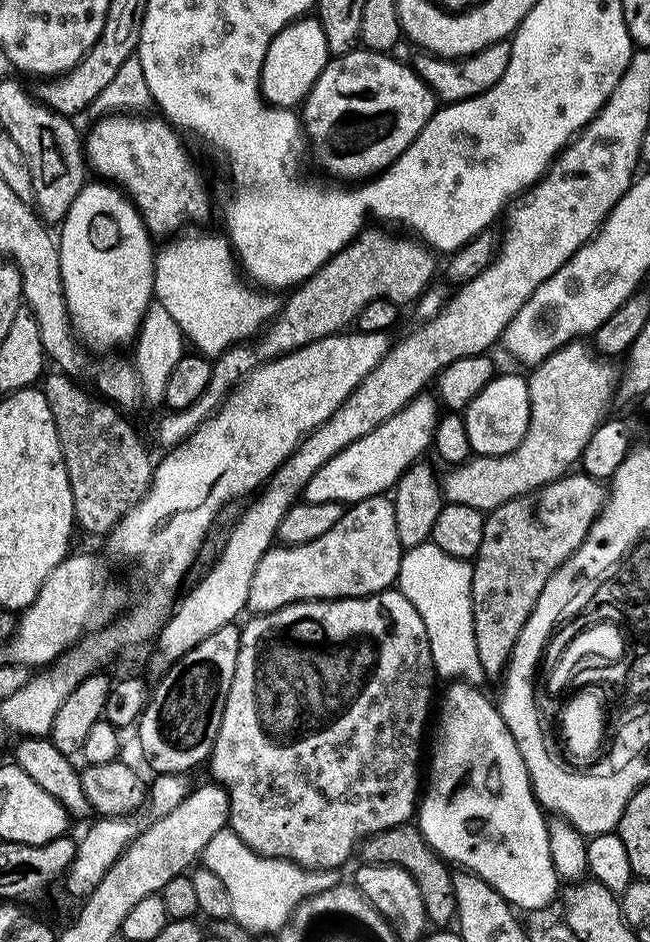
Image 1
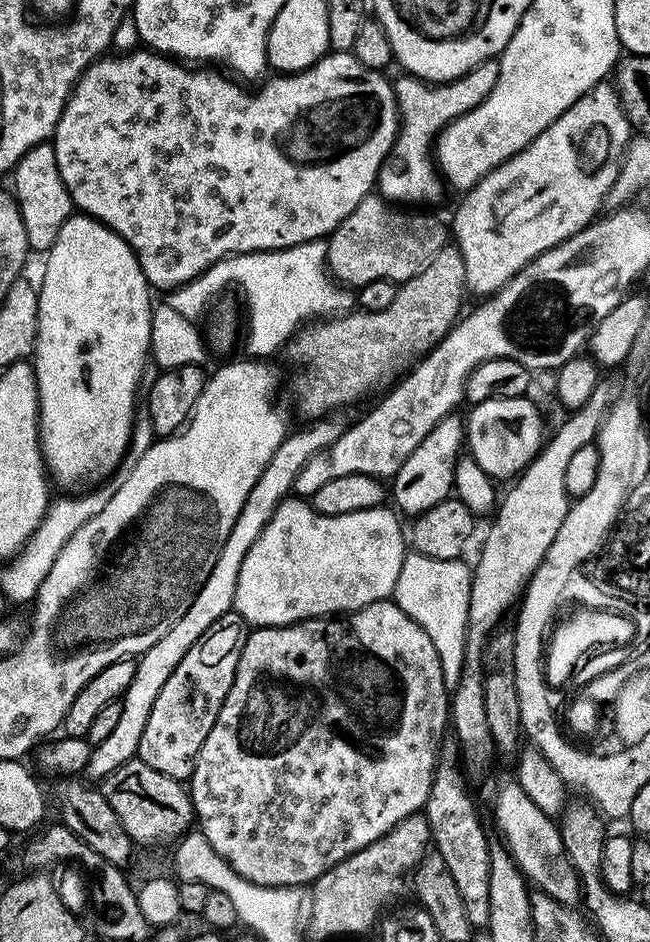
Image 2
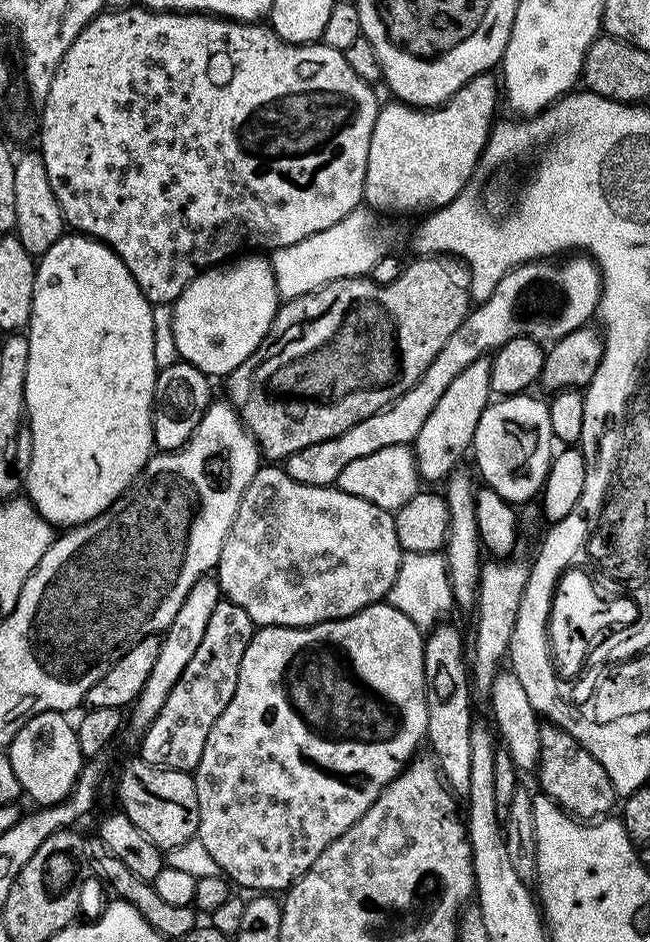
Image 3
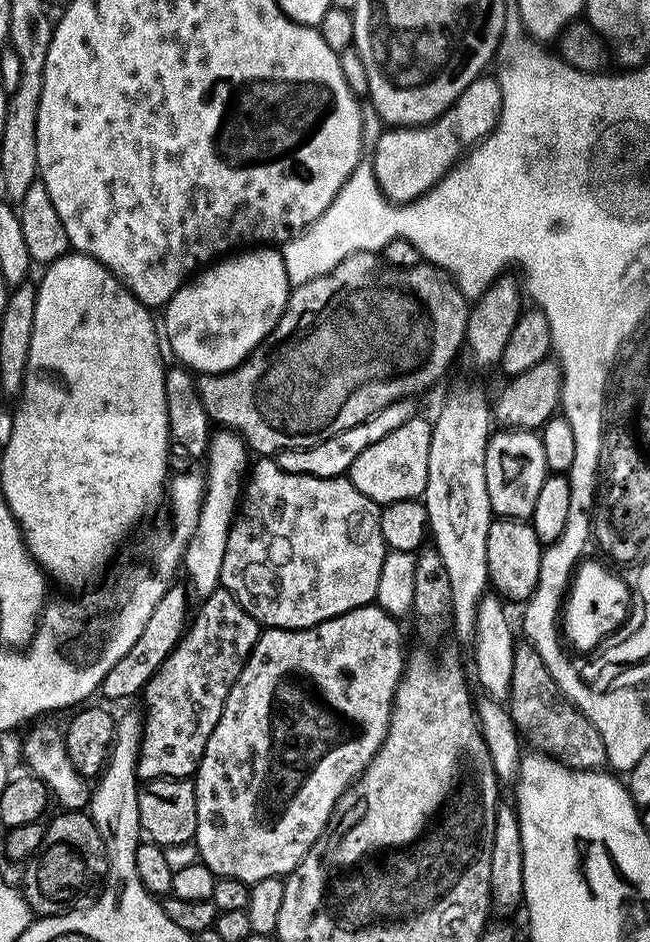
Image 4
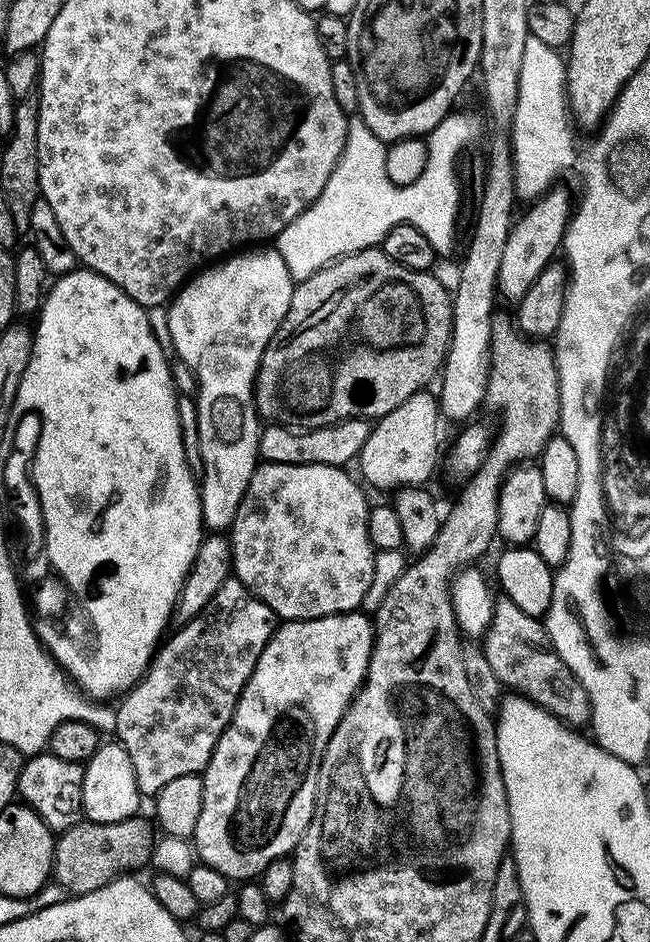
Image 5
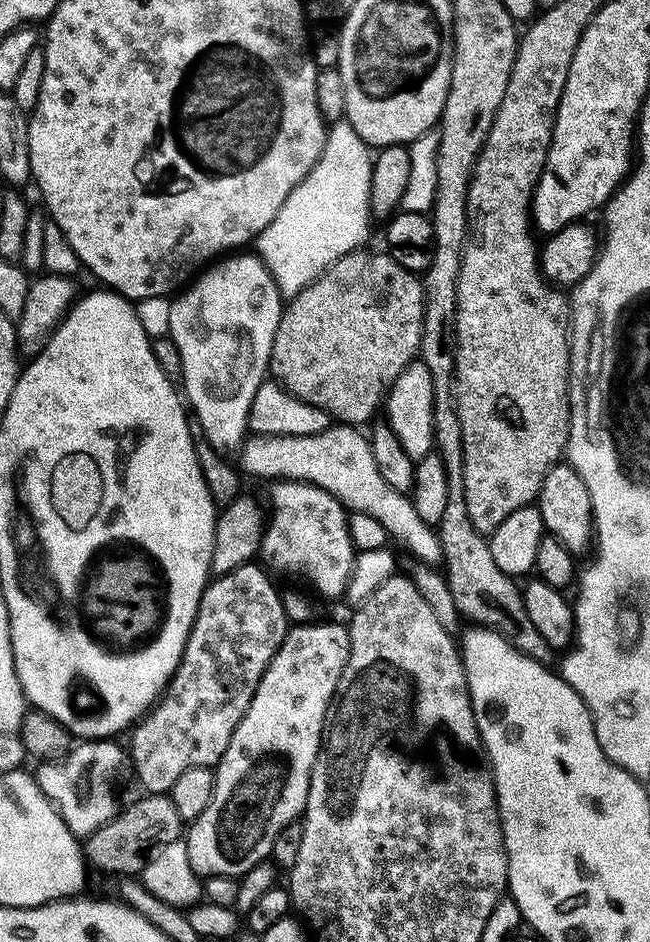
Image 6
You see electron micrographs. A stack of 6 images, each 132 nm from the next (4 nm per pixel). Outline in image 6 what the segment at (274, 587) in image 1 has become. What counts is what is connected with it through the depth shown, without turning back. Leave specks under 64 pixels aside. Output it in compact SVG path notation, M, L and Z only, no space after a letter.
M277 480L269 488L272 489L268 492L268 508L272 513L267 513L266 516L260 538L259 559L273 573L281 572L284 576L297 576L298 579L305 580L318 595L325 596L328 600L336 600L339 596L341 599L347 593L357 554L350 538L348 512L344 505L338 502L338 498L334 498L334 494L326 494L326 490L301 480Z

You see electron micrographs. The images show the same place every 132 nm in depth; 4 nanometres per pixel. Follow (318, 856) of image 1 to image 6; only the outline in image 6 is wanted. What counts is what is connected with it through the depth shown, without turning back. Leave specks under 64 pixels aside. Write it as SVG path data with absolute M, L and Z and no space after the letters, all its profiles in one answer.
M316 623L289 627L282 646L278 646L278 654L274 654L270 666L266 666L266 674L262 674L258 690L254 690L254 698L230 738L230 746L226 746L226 754L222 754L220 763L214 769L216 781L210 806L202 810L197 820L191 821L186 832L190 866L194 866L201 878L239 878L255 864L265 863L271 857L274 838L278 838L278 834L288 824L299 821L304 815L326 710L350 658L350 634L347 627L343 623Z

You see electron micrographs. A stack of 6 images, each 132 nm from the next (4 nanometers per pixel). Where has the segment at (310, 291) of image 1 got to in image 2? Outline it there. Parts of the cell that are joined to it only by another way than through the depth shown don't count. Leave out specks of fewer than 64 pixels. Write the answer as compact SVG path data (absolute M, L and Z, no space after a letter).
M370 194L350 210L350 214L327 237L328 263L327 271L341 285L359 286L375 280L395 280L403 282L414 278L438 253L443 250L450 240L450 228L436 216L427 216L424 210L405 210L400 206L393 206L379 194Z

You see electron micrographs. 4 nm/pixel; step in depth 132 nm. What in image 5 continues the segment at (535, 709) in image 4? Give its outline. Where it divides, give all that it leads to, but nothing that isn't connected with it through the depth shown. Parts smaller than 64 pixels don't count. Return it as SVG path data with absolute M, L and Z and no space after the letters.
M506 598L497 599L490 626L482 637L482 647L486 662L490 662L498 682L505 689L532 700L558 717L562 723L577 730L583 729L583 724L585 727L591 721L590 698L582 682L574 678L573 665L558 658L556 647L544 629L543 619L526 614L526 610L518 610L518 606Z

